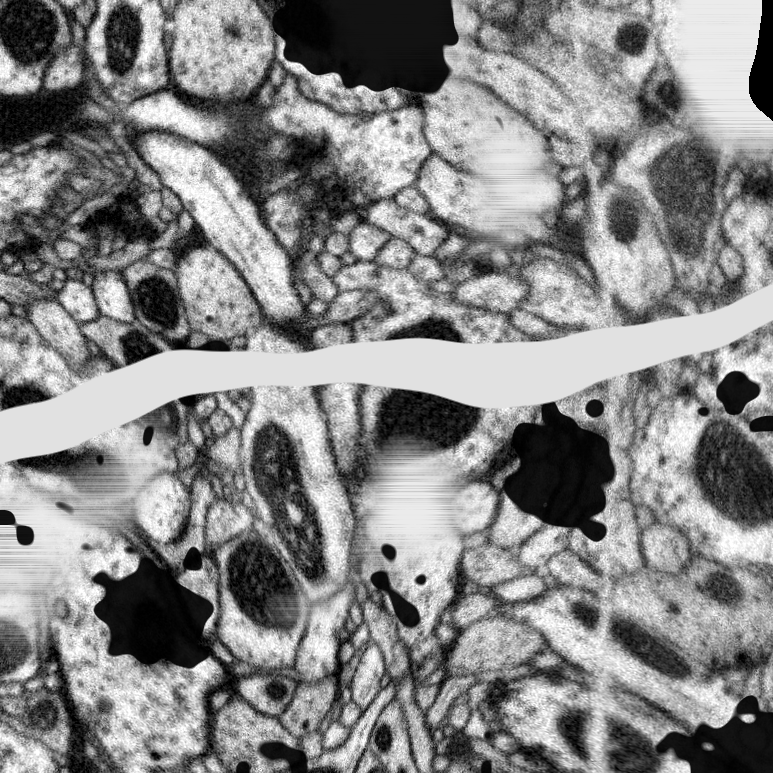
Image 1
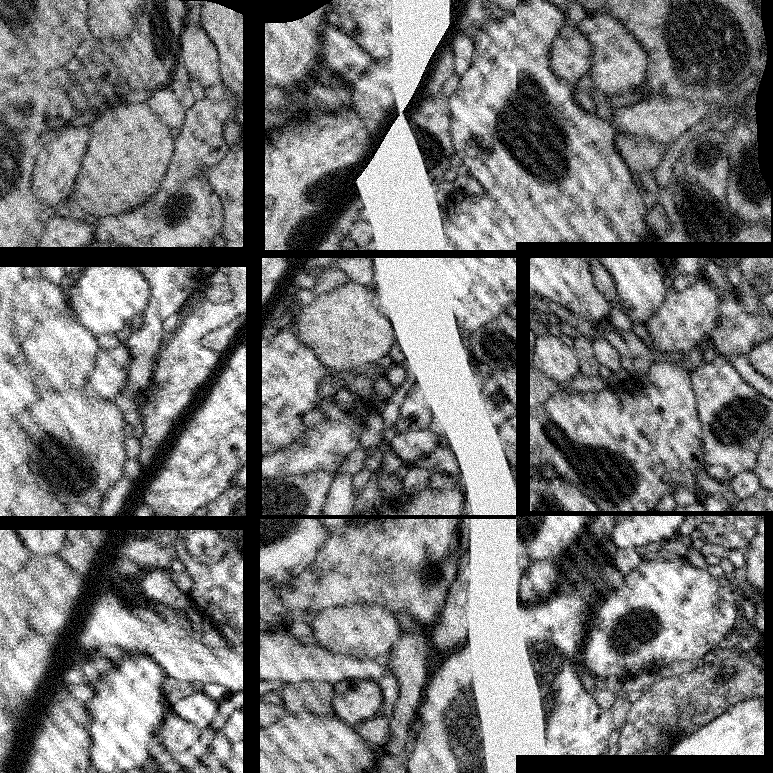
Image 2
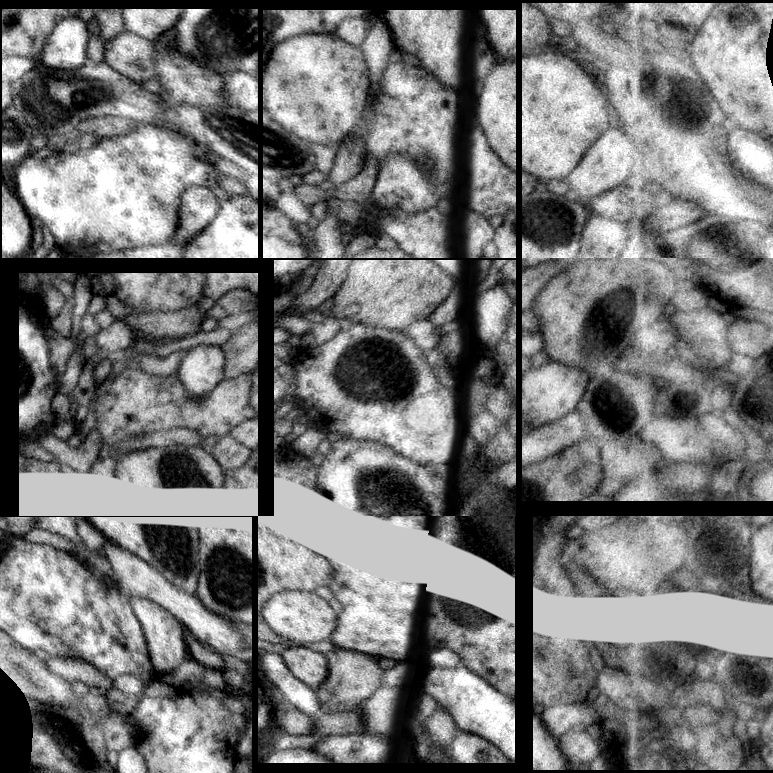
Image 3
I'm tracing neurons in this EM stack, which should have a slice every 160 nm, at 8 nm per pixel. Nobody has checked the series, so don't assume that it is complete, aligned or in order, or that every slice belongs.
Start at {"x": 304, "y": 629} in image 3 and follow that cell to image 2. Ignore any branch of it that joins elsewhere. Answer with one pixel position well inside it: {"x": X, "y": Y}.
{"x": 362, "y": 631}

